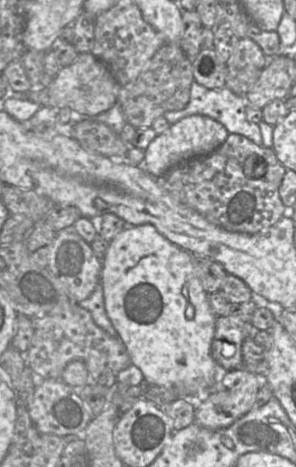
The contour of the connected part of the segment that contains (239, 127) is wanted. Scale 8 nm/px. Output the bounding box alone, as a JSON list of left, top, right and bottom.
[164,80,263,146]

